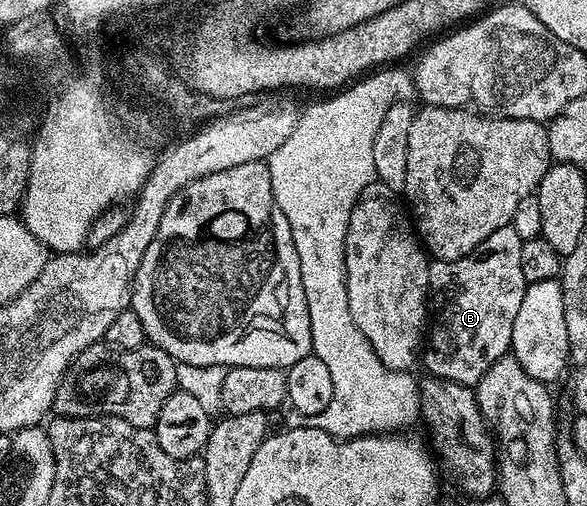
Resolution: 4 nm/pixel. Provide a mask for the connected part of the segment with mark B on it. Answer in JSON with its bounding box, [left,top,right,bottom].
[423,224,526,387]

